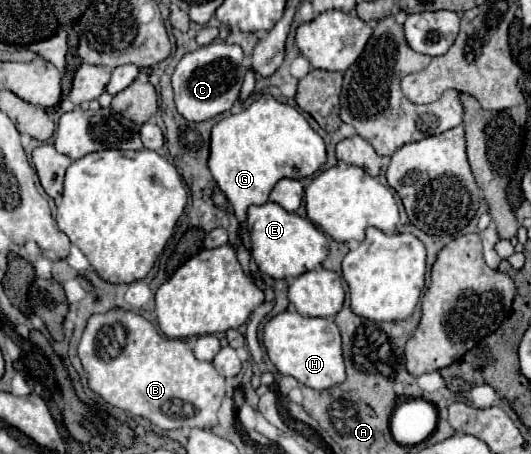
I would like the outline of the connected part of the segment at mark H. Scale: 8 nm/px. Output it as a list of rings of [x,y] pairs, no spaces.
[[[289,308],[273,316],[263,328],[263,346],[281,374],[293,376],[301,386],[325,390],[345,380],[341,336],[333,318],[305,318]]]

